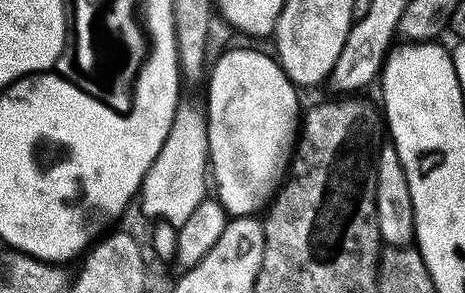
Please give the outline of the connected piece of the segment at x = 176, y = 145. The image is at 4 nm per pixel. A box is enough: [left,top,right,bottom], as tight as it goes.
[138,101,208,228]

